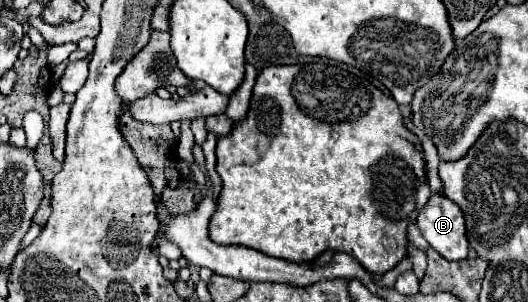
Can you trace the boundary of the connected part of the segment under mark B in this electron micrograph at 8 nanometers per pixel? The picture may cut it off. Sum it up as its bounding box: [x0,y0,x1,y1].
[416,194,468,260]

